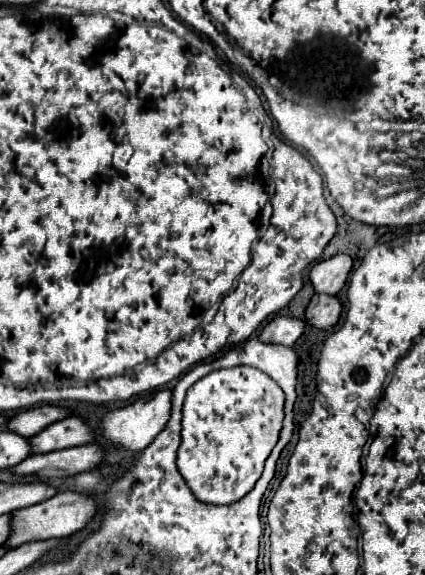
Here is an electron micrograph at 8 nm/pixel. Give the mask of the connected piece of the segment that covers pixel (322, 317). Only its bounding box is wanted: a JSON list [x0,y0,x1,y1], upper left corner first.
[305,294,343,328]

